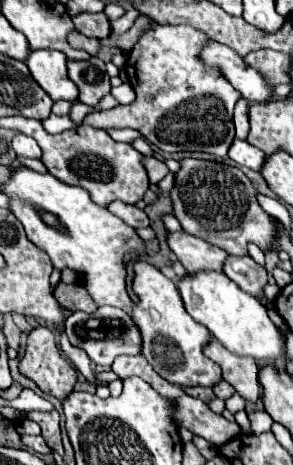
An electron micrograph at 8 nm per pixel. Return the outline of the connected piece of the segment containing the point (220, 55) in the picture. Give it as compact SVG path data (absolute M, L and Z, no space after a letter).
M210 40L200 50L200 60L204 66L218 70L240 94L248 100L268 100L272 86L262 80L262 76L246 66L242 58L228 46Z

